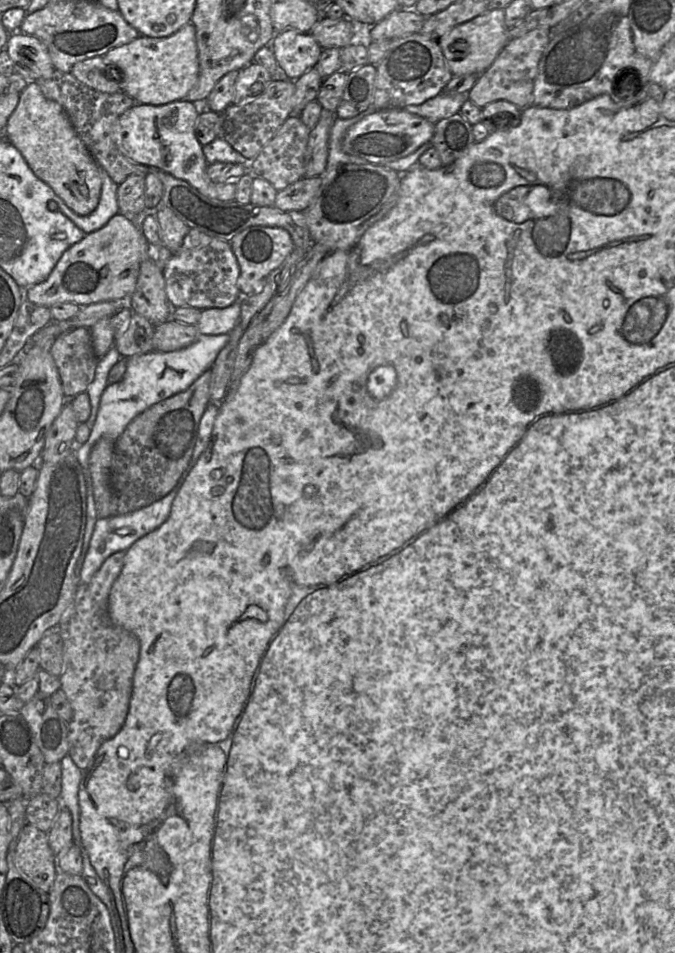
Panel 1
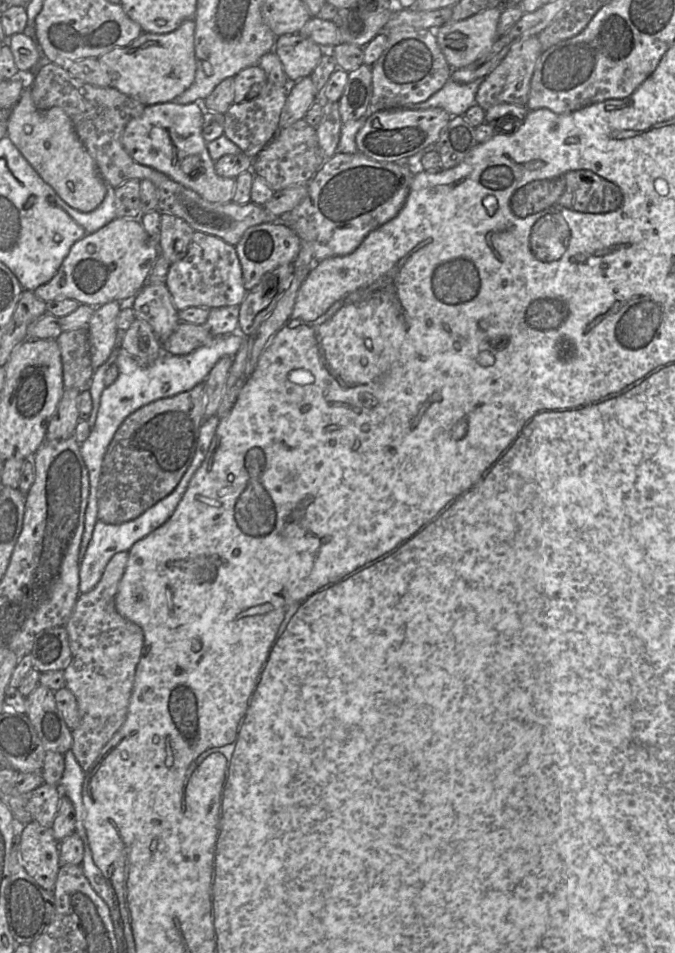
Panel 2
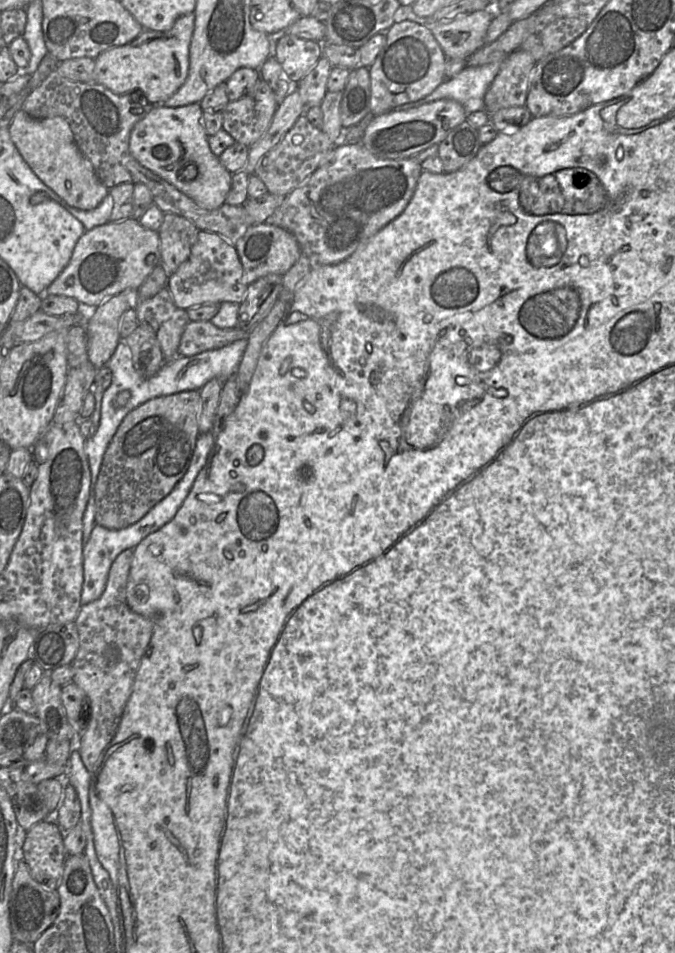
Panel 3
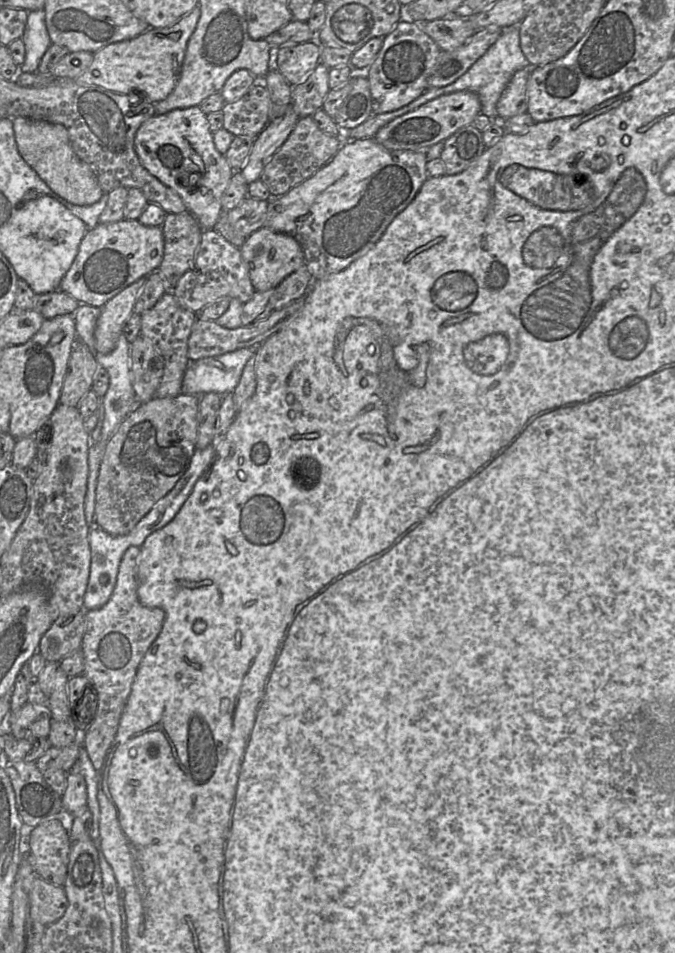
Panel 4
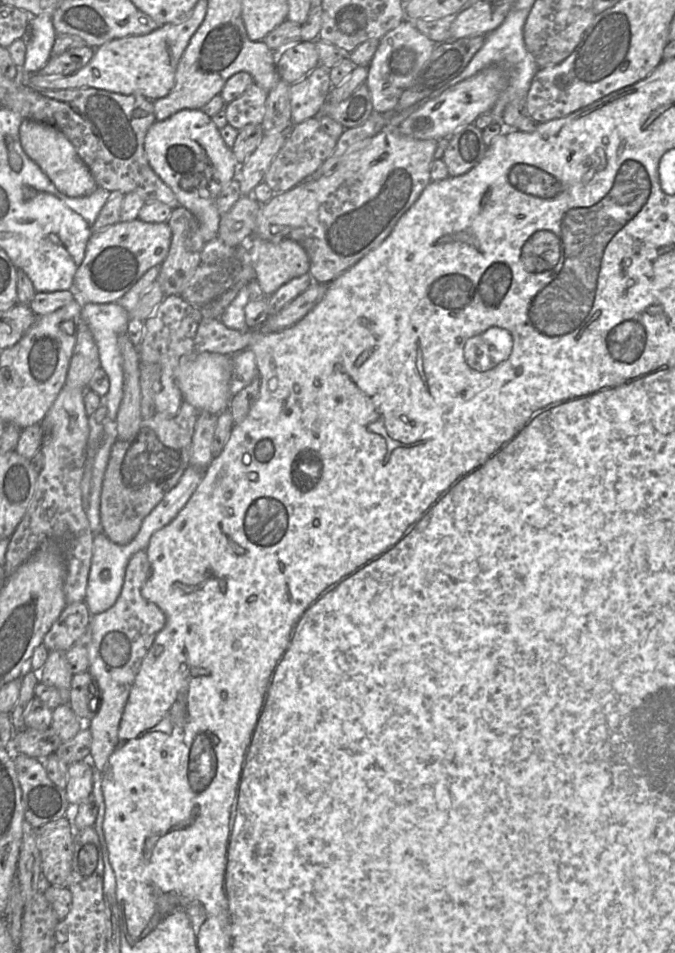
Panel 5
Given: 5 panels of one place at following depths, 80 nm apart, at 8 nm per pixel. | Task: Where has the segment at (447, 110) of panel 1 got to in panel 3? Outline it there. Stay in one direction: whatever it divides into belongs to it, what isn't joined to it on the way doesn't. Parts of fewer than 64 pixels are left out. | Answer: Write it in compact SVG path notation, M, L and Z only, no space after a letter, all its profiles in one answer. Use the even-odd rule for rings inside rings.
M504 60L483 66L466 67L454 77L445 79L426 97L395 107L393 110L408 110L441 99L459 102L466 114L485 110L484 96L497 76Z

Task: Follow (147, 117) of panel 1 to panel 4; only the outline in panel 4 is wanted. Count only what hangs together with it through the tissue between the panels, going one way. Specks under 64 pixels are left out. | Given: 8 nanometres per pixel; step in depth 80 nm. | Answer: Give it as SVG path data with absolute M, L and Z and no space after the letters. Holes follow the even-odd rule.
M199 106L153 115L138 128L135 151L143 167L174 190L203 231L212 230L223 210L222 197L235 170L215 147L206 115Z

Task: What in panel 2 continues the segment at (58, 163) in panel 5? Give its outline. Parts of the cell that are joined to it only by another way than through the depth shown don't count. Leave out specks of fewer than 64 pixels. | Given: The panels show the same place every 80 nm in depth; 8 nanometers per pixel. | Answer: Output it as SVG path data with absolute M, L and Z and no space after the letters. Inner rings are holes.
M30 75L28 81L23 79L21 97L9 112L6 135L62 200L80 212L91 212L103 201L107 191L106 183L80 141L68 115L59 107L40 110L34 105L31 96L32 82Z

